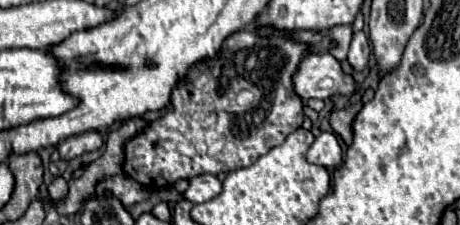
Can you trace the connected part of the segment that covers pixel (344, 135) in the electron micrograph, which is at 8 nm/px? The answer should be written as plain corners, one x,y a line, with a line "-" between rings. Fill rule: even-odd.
341,109
341,111
333,111
331,113
331,127
337,135
341,135
341,139
345,141
345,145
351,145
353,133
351,133
351,121
355,117
357,109

